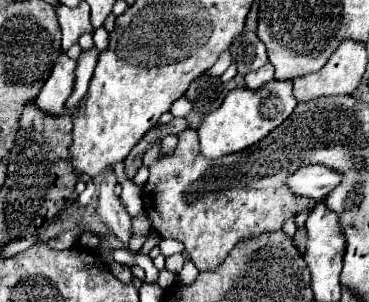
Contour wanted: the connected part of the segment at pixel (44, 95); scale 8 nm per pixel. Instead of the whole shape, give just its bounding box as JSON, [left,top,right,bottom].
[36,53,76,117]

